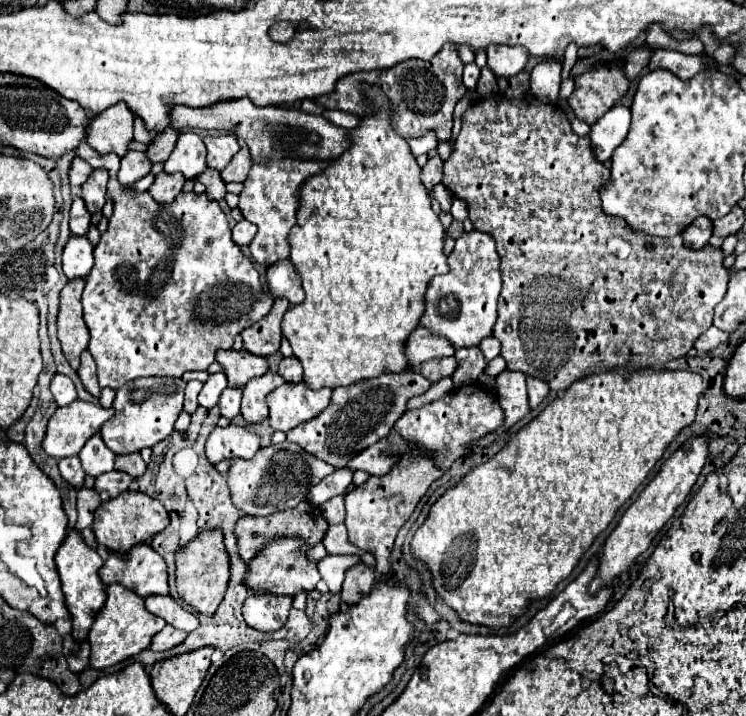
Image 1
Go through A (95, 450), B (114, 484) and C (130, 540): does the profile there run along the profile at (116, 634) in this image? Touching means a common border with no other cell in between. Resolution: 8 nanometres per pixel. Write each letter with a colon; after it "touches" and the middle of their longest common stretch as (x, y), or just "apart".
A: apart
B: apart
C: apart

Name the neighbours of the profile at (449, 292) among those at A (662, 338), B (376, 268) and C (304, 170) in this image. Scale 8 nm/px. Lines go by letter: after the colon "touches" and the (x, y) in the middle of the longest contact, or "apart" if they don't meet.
A: touches (499, 272)
B: touches (427, 288)
C: apart

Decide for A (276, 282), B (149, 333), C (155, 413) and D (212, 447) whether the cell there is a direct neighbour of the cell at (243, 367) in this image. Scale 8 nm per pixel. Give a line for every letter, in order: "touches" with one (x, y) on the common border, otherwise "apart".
A: apart
B: touches (222, 349)
C: apart
D: apart

